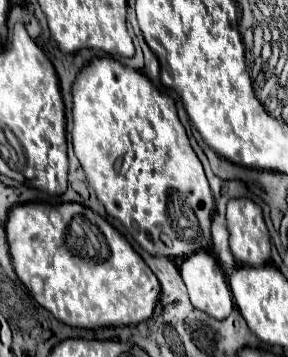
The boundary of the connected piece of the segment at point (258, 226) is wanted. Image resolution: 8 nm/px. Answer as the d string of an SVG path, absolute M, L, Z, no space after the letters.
M247 197L231 199L227 203L227 223L229 223L229 247L237 263L241 265L251 265L251 267L261 267L269 261L269 251L271 251L271 241L269 241L269 231L263 221L261 207L253 203Z

